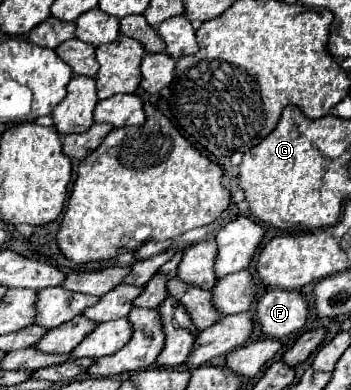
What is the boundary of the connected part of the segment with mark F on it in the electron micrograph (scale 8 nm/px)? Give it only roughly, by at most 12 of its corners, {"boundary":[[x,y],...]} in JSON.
{"boundary":[[267,290],[255,322],[269,338],[297,332],[307,320],[301,292]]}

